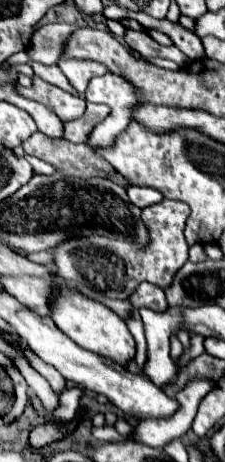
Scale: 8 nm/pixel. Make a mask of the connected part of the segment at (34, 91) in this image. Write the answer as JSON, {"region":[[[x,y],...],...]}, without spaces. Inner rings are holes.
{"region":[[[33,75],[33,85],[31,87],[21,87],[18,85],[17,92],[27,99],[43,103],[49,107],[61,121],[73,121],[79,119],[85,111],[85,99],[71,95],[55,85],[45,83],[41,77]]]}

